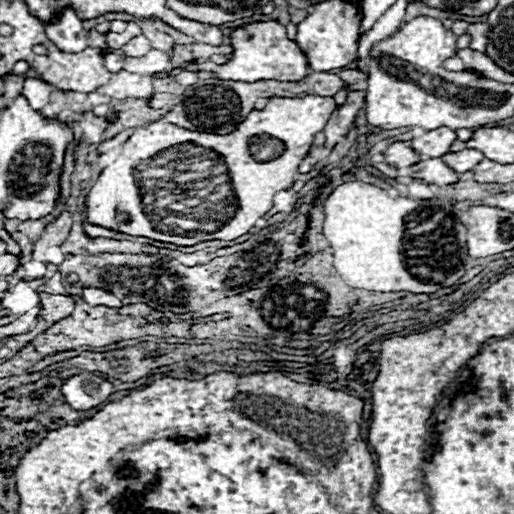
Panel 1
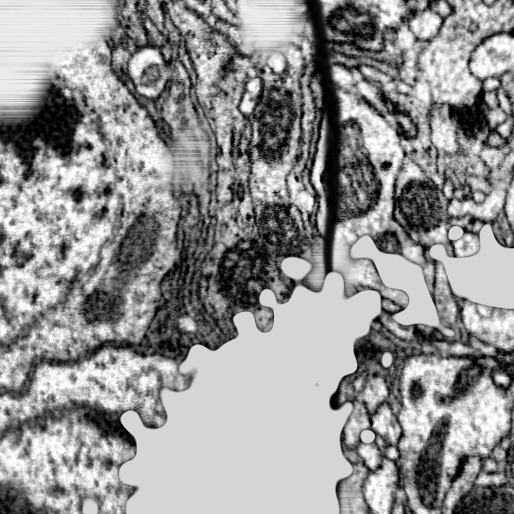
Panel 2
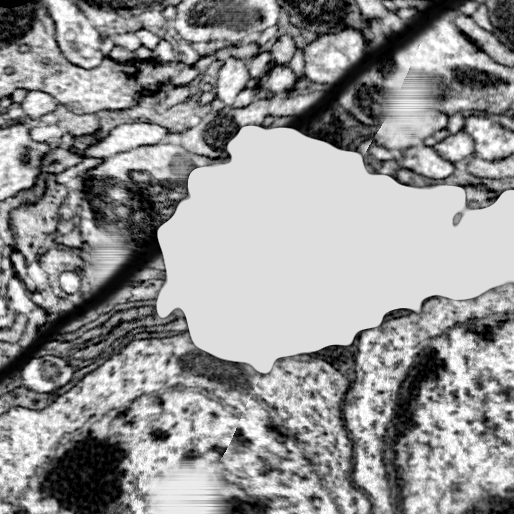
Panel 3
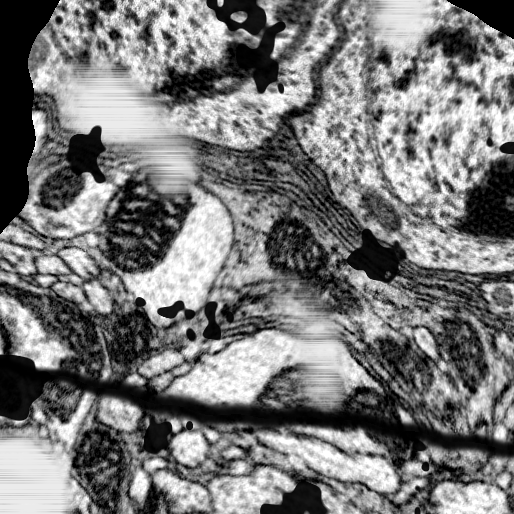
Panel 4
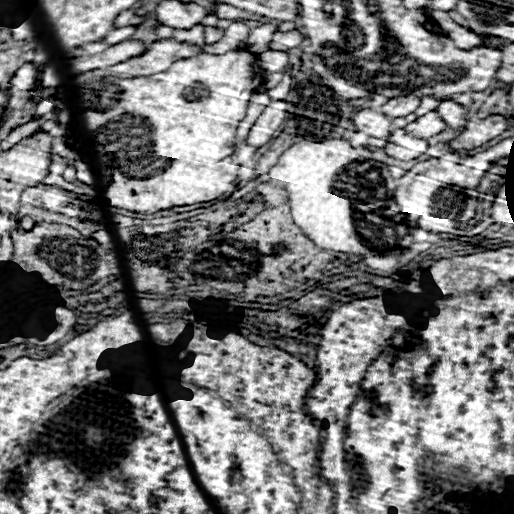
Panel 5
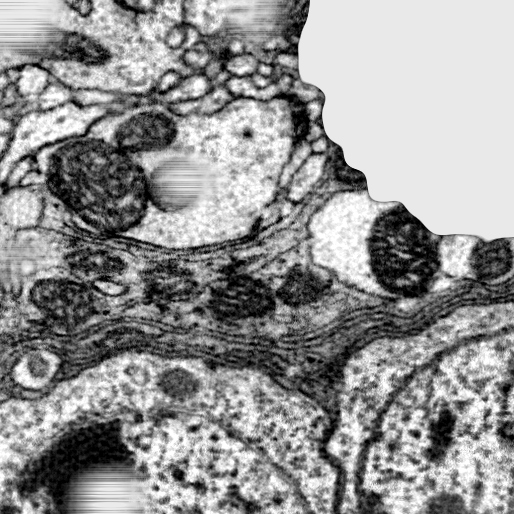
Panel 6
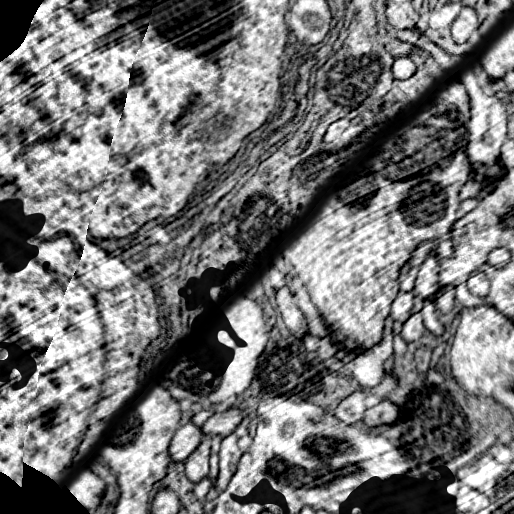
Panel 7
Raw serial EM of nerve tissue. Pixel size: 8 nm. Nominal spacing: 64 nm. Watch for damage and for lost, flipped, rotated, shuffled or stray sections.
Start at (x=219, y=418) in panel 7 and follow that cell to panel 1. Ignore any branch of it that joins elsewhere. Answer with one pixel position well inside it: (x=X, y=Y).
(x=399, y=155)

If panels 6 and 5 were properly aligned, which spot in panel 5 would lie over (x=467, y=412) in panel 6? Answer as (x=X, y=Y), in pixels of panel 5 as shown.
(x=450, y=365)

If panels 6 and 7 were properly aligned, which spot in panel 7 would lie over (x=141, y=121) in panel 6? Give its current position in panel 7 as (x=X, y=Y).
(x=435, y=211)

